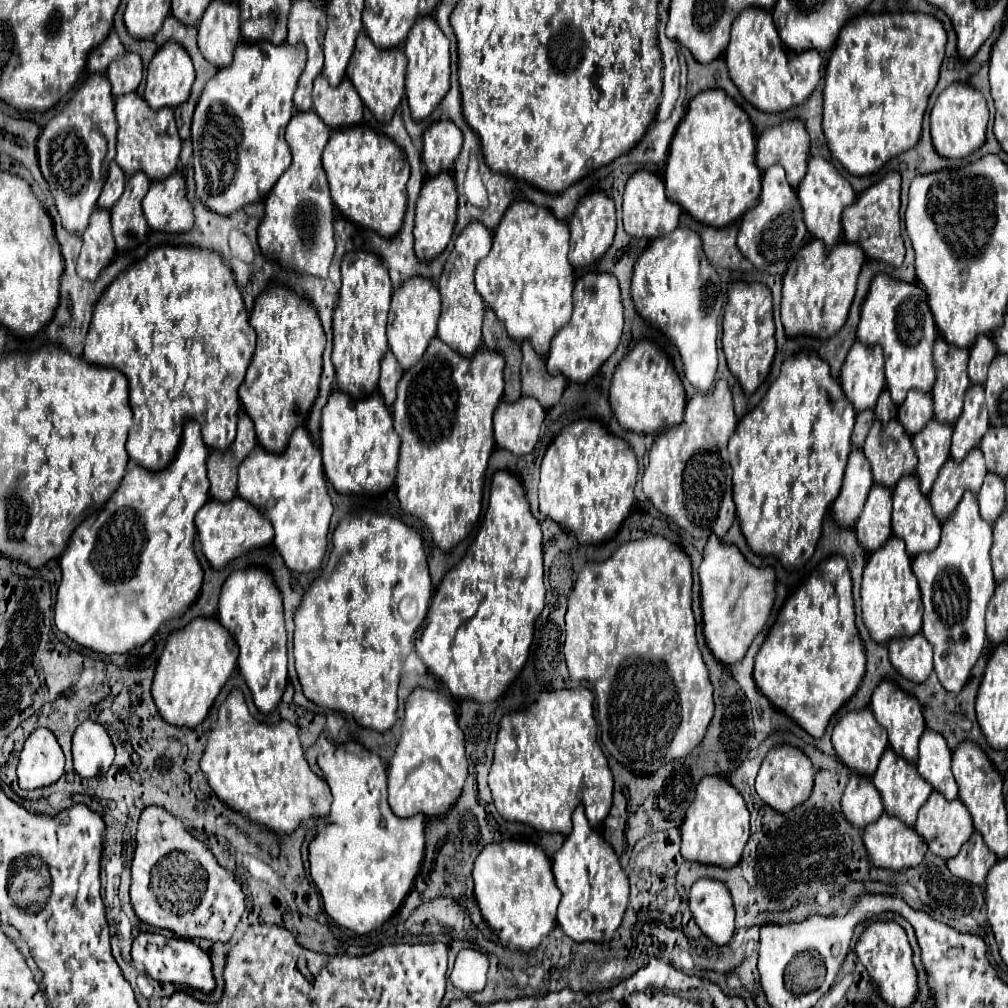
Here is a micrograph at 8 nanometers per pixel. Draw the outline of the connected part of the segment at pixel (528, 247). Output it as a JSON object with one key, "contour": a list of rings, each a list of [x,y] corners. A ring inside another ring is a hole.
{"contour":[[[516,201],[504,213],[498,229],[494,231],[492,251],[476,267],[476,291],[484,303],[494,309],[496,317],[504,323],[508,335],[516,341],[530,341],[540,357],[550,351],[550,341],[564,327],[572,315],[572,289],[574,271],[568,263],[568,223],[552,215],[550,209],[534,205],[530,201]]]}

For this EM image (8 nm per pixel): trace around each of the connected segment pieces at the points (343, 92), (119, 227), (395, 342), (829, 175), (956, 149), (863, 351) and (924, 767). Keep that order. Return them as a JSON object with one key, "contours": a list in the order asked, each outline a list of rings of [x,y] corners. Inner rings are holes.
{"contours":[[[[318,75],[312,91],[312,101],[314,111],[332,129],[354,127],[362,121],[364,105],[358,99],[358,93],[352,87],[350,79],[344,79],[338,87],[330,87],[324,75]]],[[[144,173],[128,177],[120,203],[112,207],[112,229],[118,251],[128,251],[146,241],[148,225],[142,213],[142,197],[150,189],[150,179]]],[[[424,277],[408,279],[398,289],[394,289],[390,317],[388,317],[388,345],[396,355],[398,363],[406,371],[422,359],[430,341],[436,337],[438,317],[440,317],[440,293],[430,279]]],[[[812,157],[808,161],[808,171],[806,171],[804,179],[800,181],[796,193],[800,199],[800,207],[804,213],[808,233],[812,237],[820,239],[824,243],[826,251],[830,251],[840,241],[840,235],[842,235],[840,217],[842,217],[842,211],[854,203],[854,199],[856,199],[854,189],[850,187],[850,183],[838,173],[838,169],[830,161],[822,159],[822,157]]],[[[952,83],[946,87],[930,113],[930,129],[932,129],[932,143],[934,149],[948,159],[958,159],[974,153],[976,149],[982,147],[984,135],[986,135],[986,125],[988,125],[988,107],[984,95],[970,87],[968,83]]],[[[856,341],[842,365],[840,385],[846,399],[856,411],[874,409],[878,395],[882,393],[884,381],[884,357],[880,347],[862,347]]],[[[926,731],[920,739],[920,759],[916,769],[934,787],[934,791],[942,793],[948,801],[958,797],[958,787],[950,771],[950,763],[952,751],[948,751],[944,737],[936,735],[934,731]]]]}

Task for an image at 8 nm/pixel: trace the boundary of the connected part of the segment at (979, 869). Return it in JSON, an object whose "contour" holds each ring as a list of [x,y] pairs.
{"contour":[[[974,831],[968,843],[964,843],[964,847],[960,849],[960,853],[948,861],[948,869],[964,881],[984,885],[986,875],[996,861],[998,857],[986,847],[982,835]]]}

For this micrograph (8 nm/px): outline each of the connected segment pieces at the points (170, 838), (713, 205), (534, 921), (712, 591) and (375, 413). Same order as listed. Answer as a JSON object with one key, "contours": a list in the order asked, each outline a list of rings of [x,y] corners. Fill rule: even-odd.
{"contours":[[[[158,805],[146,807],[138,821],[130,897],[142,923],[170,929],[188,939],[232,941],[244,913],[244,893],[234,875],[216,861],[202,841],[188,833],[178,817]]],[[[724,91],[696,95],[670,145],[664,173],[666,195],[690,217],[710,227],[726,227],[760,201],[762,171],[756,167],[756,133],[750,117]]],[[[490,843],[474,863],[474,897],[486,923],[506,949],[528,953],[536,949],[556,925],[560,889],[554,883],[550,859],[534,843]]],[[[716,537],[710,543],[704,549],[704,561],[700,565],[704,637],[720,663],[734,665],[744,659],[750,643],[770,619],[776,597],[776,575],[772,567],[754,567],[748,563],[736,545],[720,543]]],[[[334,391],[324,407],[320,439],[324,471],[338,493],[384,493],[394,485],[400,437],[394,433],[392,415],[380,393],[370,395],[370,405],[364,405],[364,401],[356,401],[344,391]]]]}

